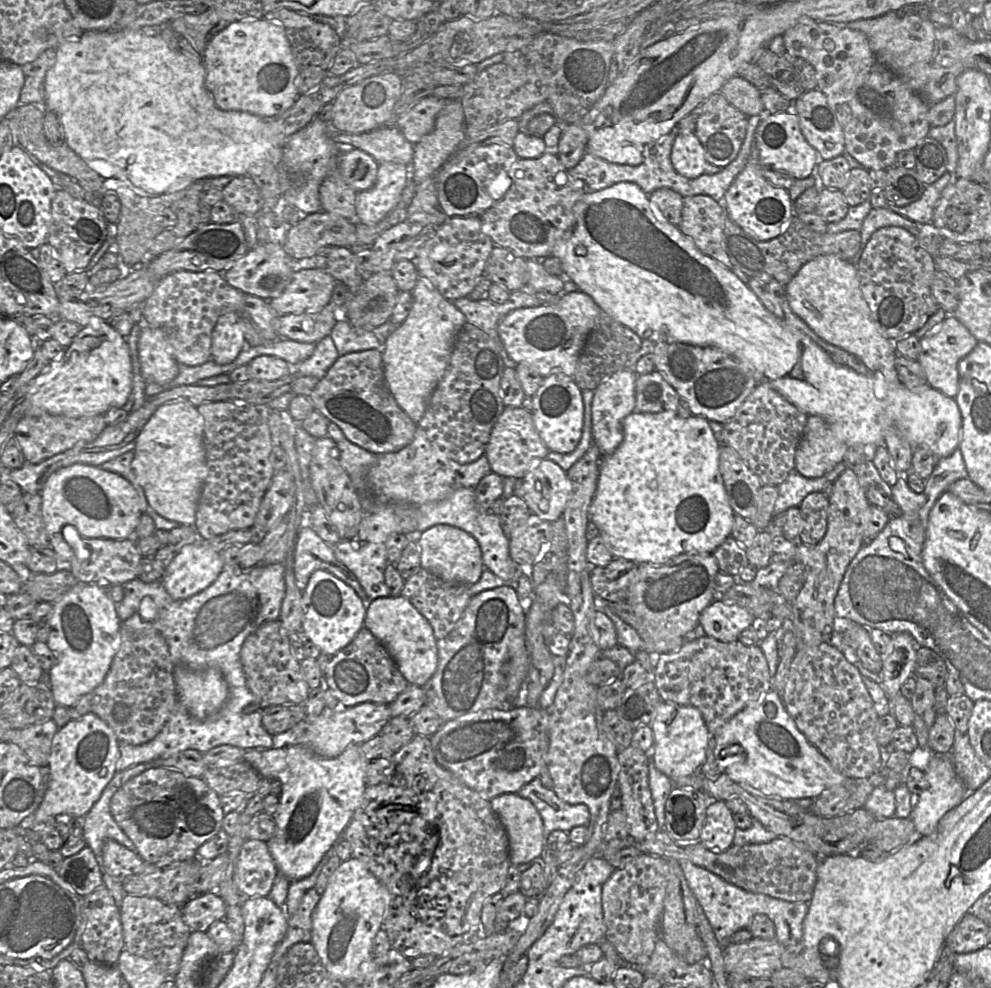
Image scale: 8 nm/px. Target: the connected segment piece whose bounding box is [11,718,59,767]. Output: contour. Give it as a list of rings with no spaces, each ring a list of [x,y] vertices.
[[[51,718],[25,728],[15,729],[11,742],[16,744],[39,767],[49,765],[52,741],[59,727]]]

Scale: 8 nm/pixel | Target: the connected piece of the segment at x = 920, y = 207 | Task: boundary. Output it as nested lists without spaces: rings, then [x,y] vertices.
[[[948,171],[936,182],[927,185],[921,198],[906,206],[896,206],[888,204],[888,208],[893,212],[909,218],[919,223],[932,223],[937,203],[942,195],[944,188],[954,178],[955,174]]]

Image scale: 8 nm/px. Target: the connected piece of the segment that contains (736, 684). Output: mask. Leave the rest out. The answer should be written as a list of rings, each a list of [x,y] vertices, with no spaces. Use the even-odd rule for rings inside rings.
[[[705,635],[685,642],[675,652],[663,653],[655,657],[654,684],[662,701],[697,708],[702,714],[710,735],[749,704],[755,704],[771,689],[768,664],[758,645],[747,646],[739,640],[724,643]]]

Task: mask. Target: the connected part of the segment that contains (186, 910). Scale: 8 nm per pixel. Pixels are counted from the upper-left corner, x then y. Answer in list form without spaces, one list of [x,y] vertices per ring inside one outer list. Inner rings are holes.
[[[217,891],[195,895],[181,906],[182,920],[191,932],[207,932],[213,924],[224,920],[226,907]]]

